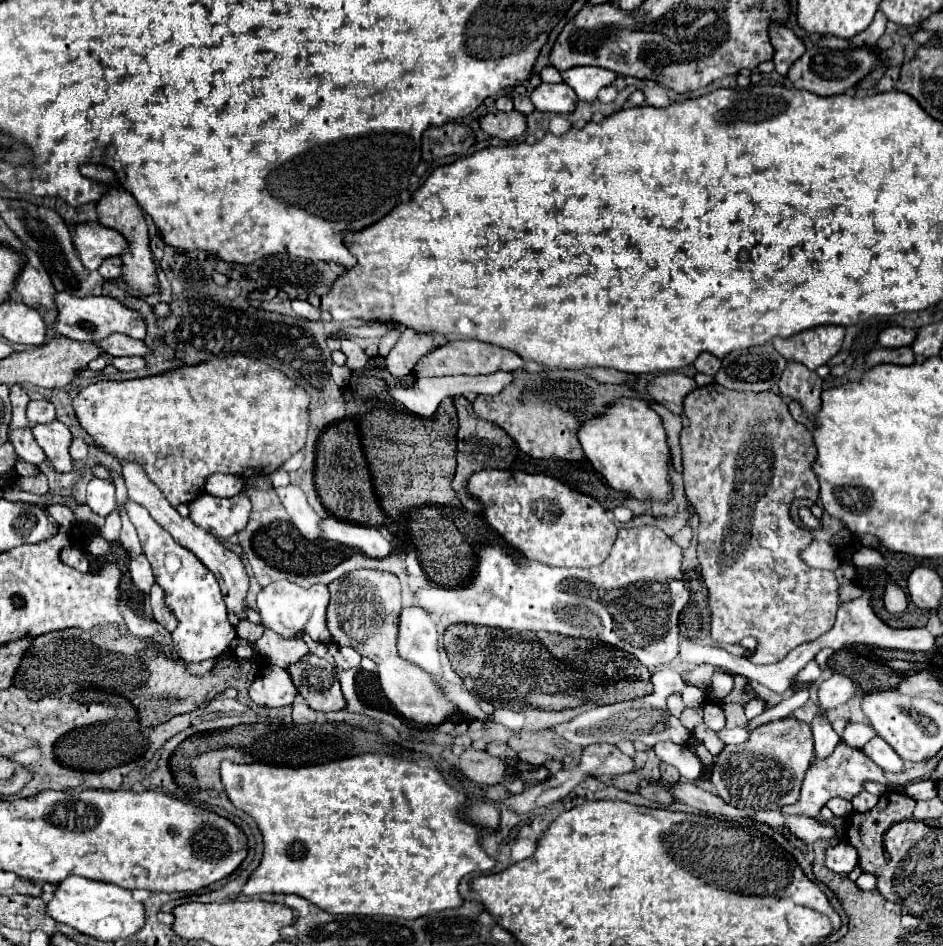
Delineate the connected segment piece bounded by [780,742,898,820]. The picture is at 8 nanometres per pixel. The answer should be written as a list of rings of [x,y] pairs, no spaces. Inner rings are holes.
[[[840,742],[834,750],[834,754],[830,754],[824,760],[814,760],[814,764],[808,768],[808,774],[802,782],[802,790],[800,790],[800,798],[796,804],[786,806],[784,810],[780,810],[786,816],[808,816],[818,820],[820,818],[820,808],[834,796],[838,798],[846,798],[852,800],[860,790],[862,790],[862,782],[864,780],[876,780],[876,782],[887,785],[892,789],[898,789],[898,784],[892,784],[888,781],[886,774],[882,772],[882,768],[878,768],[862,750],[854,750],[850,746],[846,746],[844,742]]]

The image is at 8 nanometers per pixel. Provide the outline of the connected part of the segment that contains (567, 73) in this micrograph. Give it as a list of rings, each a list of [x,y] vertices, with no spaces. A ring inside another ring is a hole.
[[[574,66],[562,72],[562,78],[568,86],[574,88],[580,100],[594,102],[600,88],[612,84],[618,76],[612,70],[600,70],[598,66]]]

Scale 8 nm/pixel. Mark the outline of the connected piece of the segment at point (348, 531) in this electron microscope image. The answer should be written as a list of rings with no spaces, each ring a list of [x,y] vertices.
[[[328,516],[322,520],[322,530],[324,530],[324,538],[358,548],[368,558],[386,558],[394,550],[394,544],[390,542],[390,538],[382,536],[378,528],[350,524],[334,516]]]

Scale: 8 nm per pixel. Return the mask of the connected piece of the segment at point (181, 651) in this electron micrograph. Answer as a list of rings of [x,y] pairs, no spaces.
[[[126,502],[126,510],[138,530],[144,556],[152,564],[154,582],[164,590],[164,602],[178,620],[178,626],[172,632],[178,656],[184,662],[202,662],[224,654],[236,637],[236,630],[229,622],[216,576],[188,548],[174,542],[174,538],[154,518],[150,518],[146,508],[136,502]]]

